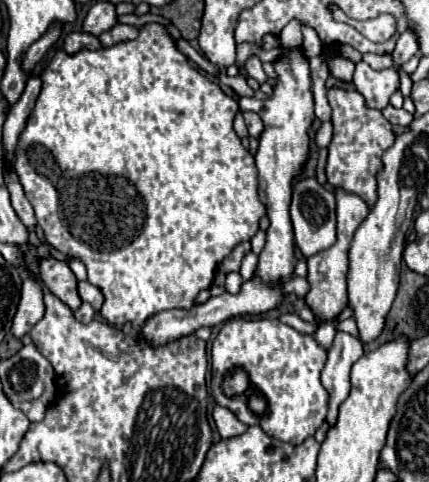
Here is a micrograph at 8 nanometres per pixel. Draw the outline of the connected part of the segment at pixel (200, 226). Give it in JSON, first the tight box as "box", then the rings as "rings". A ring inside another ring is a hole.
{"box":[16,23,266,329],"rings":[[[146,23],[140,35],[132,41],[124,41],[100,51],[82,49],[74,55],[68,55],[64,49],[58,49],[52,61],[42,71],[42,91],[36,101],[34,111],[30,113],[24,131],[16,143],[16,171],[28,201],[34,207],[36,221],[44,231],[44,239],[62,253],[78,257],[88,271],[88,281],[100,287],[104,295],[104,305],[100,315],[110,325],[132,323],[138,329],[146,317],[164,309],[190,309],[202,289],[208,289],[214,279],[214,271],[220,261],[242,241],[250,241],[258,231],[258,221],[266,215],[266,207],[258,197],[258,173],[254,157],[246,151],[232,129],[238,103],[228,97],[218,83],[204,77],[200,71],[190,67],[188,57],[176,49],[174,37],[160,23]]]}

